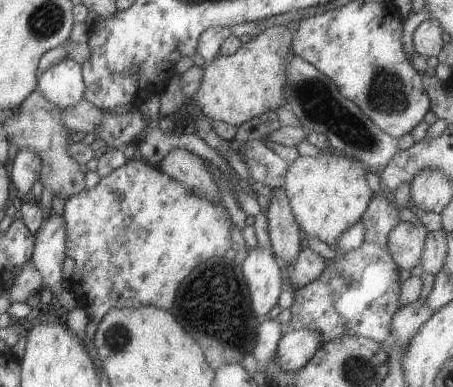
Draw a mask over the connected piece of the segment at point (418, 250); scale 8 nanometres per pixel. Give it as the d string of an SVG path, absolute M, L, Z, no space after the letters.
M420 218L415 222L400 222L388 234L388 247L391 256L401 269L409 269L421 265L421 257L428 229Z

